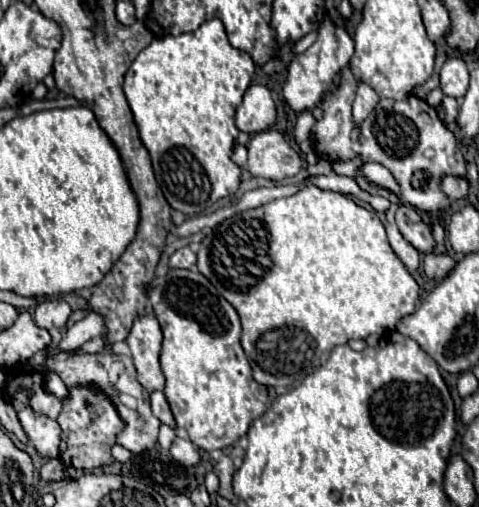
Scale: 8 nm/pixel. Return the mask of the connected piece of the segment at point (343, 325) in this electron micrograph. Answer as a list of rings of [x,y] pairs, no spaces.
[[[306,185],[302,187],[298,193],[284,197],[284,199],[276,199],[272,203],[266,203],[258,209],[250,209],[244,211],[242,217],[232,217],[224,223],[220,223],[218,227],[214,227],[200,243],[198,249],[198,271],[218,289],[218,293],[238,311],[242,326],[242,334],[240,343],[246,351],[246,357],[250,361],[250,367],[254,371],[254,379],[266,387],[276,387],[276,385],[284,385],[290,387],[296,381],[302,381],[306,375],[310,375],[310,371],[316,371],[322,363],[326,363],[330,351],[336,345],[344,345],[348,343],[348,339],[366,339],[372,333],[388,333],[394,331],[398,319],[410,315],[414,311],[414,303],[418,299],[418,283],[414,281],[414,277],[406,271],[404,263],[396,257],[396,253],[392,251],[388,237],[386,237],[386,229],[382,225],[382,221],[378,219],[378,215],[374,211],[368,211],[360,205],[356,205],[350,197],[334,193],[334,191],[322,191],[316,185]]]

